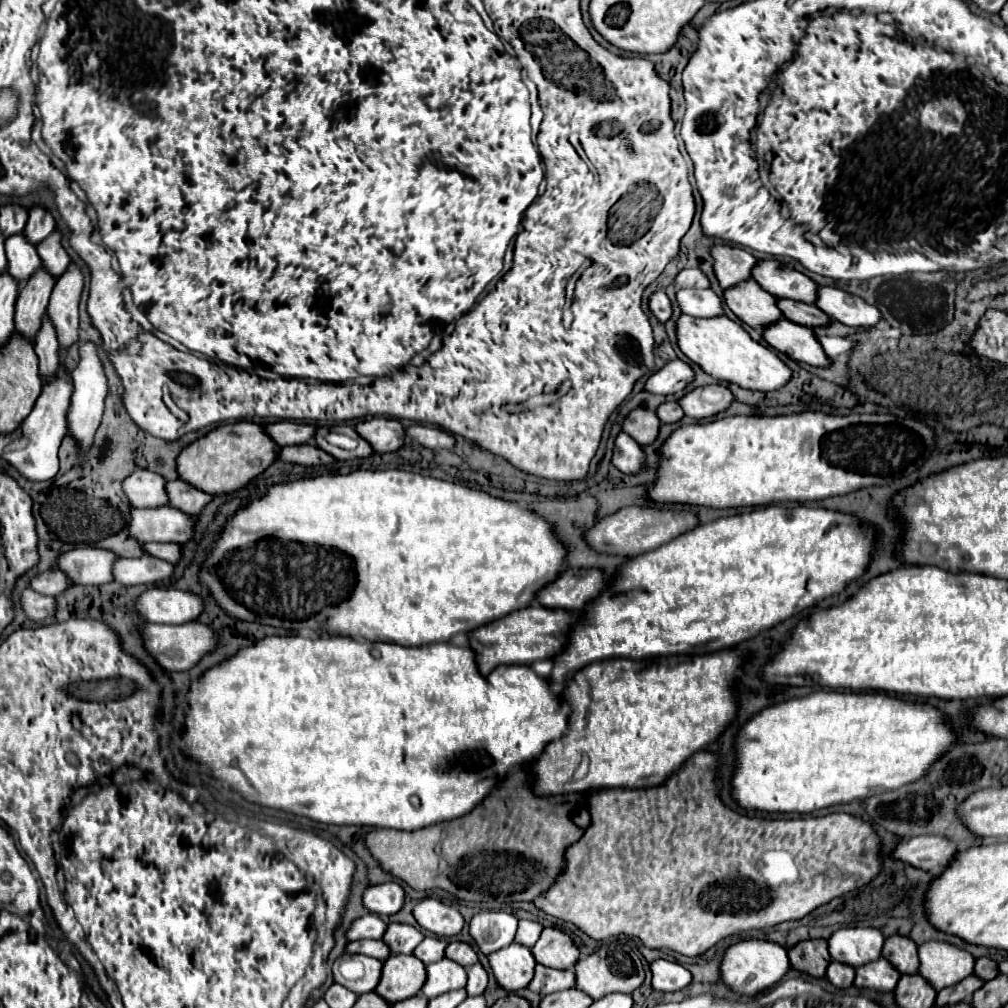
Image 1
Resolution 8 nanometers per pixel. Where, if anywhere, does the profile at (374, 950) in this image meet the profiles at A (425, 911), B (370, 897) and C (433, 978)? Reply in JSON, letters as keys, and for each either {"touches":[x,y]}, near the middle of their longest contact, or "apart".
{"A":"apart","B":"apart","C":"apart"}

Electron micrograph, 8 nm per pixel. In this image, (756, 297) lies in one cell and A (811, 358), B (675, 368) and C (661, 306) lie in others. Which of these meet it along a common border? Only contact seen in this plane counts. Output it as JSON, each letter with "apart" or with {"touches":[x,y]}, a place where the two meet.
{"A":{"touches":[772,323]},"B":"apart","C":"apart"}

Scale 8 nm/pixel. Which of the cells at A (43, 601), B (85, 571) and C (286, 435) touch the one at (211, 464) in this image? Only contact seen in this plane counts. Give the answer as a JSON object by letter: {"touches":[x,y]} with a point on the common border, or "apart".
{"A":"apart","B":"apart","C":{"touches":[271,437]}}

